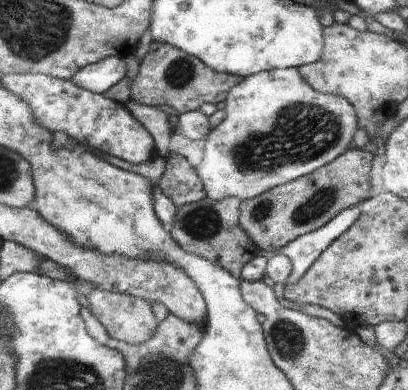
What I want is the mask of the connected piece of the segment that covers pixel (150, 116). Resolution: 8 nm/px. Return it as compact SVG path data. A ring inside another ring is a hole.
M125 101L124 107L129 114L140 124L145 124L149 132L153 132L153 138L157 140L157 152L161 152L161 157L166 158L169 154L169 142L173 132L169 123L169 118L163 110L153 105L142 105L135 101Z

